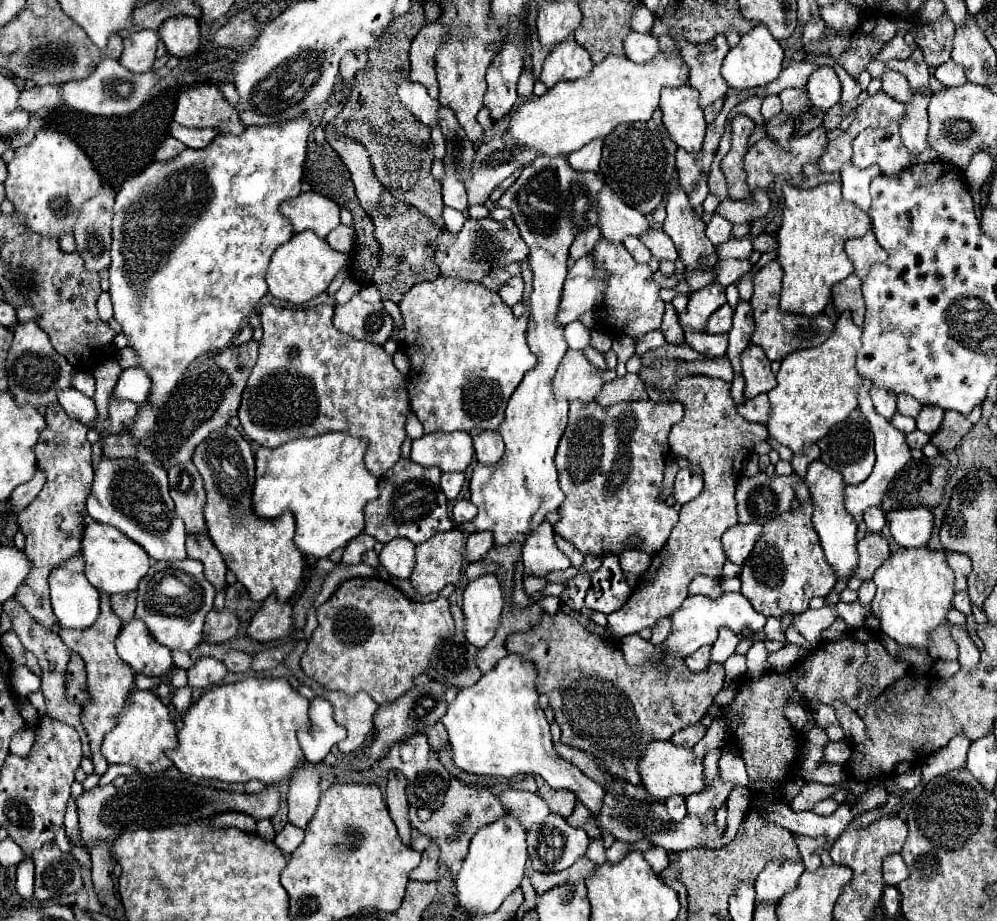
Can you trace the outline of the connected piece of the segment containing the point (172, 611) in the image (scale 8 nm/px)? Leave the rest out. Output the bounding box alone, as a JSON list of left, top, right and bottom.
[135,559,215,651]

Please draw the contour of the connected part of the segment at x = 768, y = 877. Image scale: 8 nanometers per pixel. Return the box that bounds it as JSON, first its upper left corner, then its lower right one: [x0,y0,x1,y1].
[755,861,803,905]

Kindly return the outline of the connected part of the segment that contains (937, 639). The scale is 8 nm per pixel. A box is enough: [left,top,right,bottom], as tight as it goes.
[929,625,957,661]

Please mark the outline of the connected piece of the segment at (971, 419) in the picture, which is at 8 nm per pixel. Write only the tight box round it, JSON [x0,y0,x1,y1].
[931,405,981,451]

